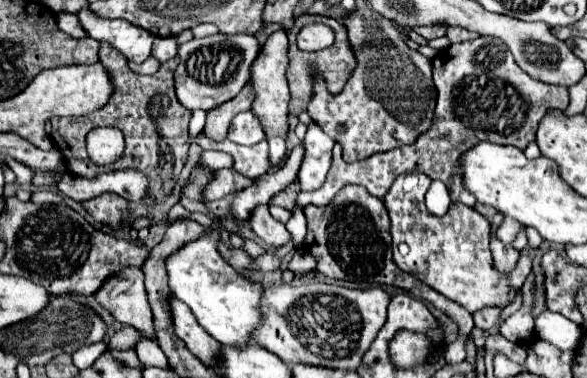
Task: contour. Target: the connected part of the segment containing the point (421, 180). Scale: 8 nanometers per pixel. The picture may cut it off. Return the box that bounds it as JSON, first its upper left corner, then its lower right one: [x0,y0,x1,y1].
[383,173,531,313]

